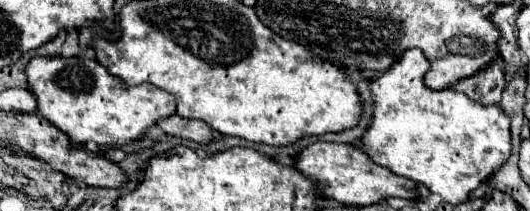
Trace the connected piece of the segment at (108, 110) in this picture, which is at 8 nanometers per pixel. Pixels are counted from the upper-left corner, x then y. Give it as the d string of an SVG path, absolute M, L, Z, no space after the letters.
M33 57L25 69L27 83L31 93L37 99L39 117L53 123L57 129L61 129L71 143L85 145L87 141L95 141L97 145L125 145L131 139L143 137L143 131L151 125L155 125L159 119L165 119L175 113L175 97L171 97L167 91L151 85L141 83L135 87L125 85L119 77L107 73L103 65L99 65L95 59L87 57Z

